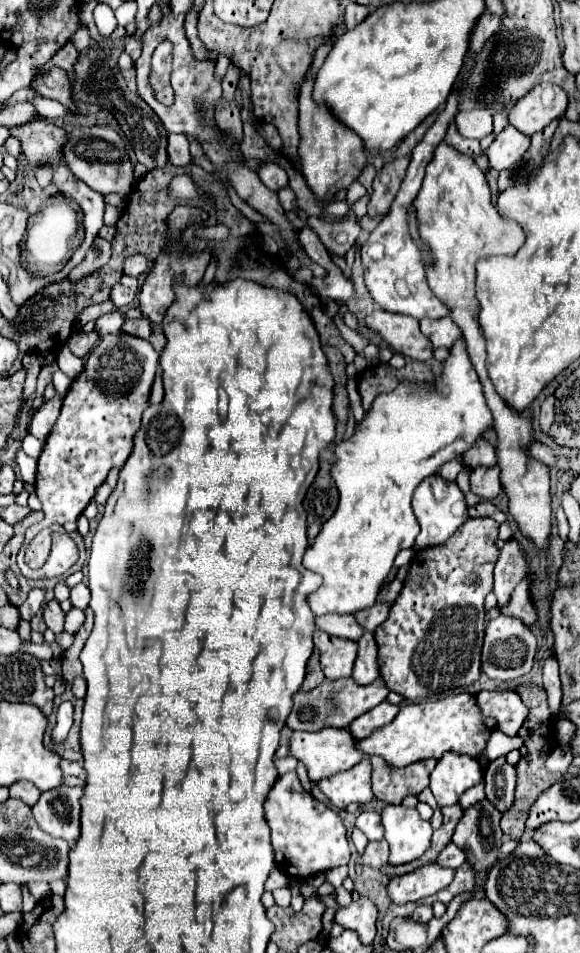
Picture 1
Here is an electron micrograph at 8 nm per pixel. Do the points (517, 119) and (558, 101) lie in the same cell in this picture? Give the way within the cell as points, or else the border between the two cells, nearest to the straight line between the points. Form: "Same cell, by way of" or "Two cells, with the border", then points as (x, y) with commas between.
Same cell, by way of (541, 114)

